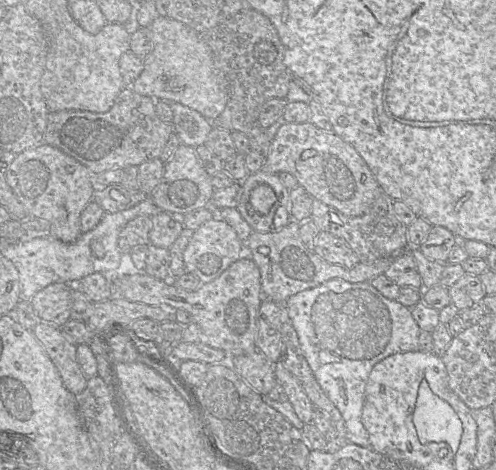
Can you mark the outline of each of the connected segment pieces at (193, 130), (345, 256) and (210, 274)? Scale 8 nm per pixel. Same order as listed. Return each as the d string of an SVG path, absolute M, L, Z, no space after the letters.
M169 102L173 112L174 133L181 143L194 148L203 145L207 135L213 128L213 123L199 112L179 102Z
M321 231L316 238L313 251L333 264L353 267L360 262L345 240L324 231Z
M214 210L214 217L212 219L206 221L202 225L200 225L193 232L192 237L190 238L190 241L184 251L183 260L184 260L184 264L185 264L187 272L191 272L191 273L195 274L201 280L202 283L208 283L208 282L214 280L215 278L217 278L218 276L220 276L220 274L222 272L224 272L232 263L234 263L238 259L240 259L243 256L243 254L244 254L244 244L238 238L237 233L227 222L225 222L223 219L217 217L217 215L215 214L215 210Z

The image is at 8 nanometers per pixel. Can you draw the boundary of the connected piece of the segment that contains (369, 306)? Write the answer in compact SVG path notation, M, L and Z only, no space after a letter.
M341 278L330 279L316 287L309 288L292 295L286 300L285 308L288 318L297 333L302 353L315 379L317 380L324 393L331 400L331 402L340 411L341 415L345 420L348 441L362 447L371 448L369 433L362 423L362 412L365 403L366 384L373 367L381 360L396 353L419 350L419 334L421 329L412 316L411 308L404 306L397 300L391 300L386 298L370 282L351 283Z

